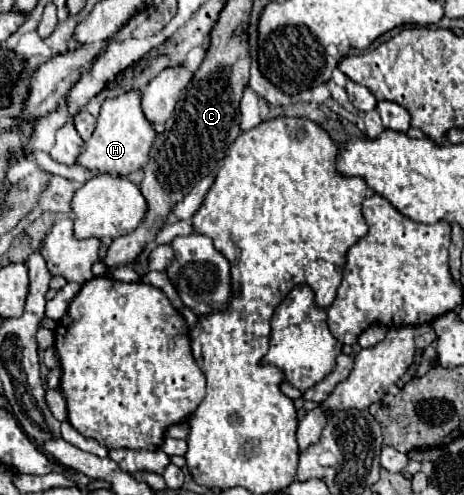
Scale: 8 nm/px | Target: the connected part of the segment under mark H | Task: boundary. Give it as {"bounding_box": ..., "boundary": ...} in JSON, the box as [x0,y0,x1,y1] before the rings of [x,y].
{"bounding_box":[77,91,157,177],"boundary":[[[127,91],[115,99],[103,101],[101,113],[97,117],[97,127],[91,139],[85,143],[85,151],[79,155],[77,163],[93,171],[125,177],[149,161],[149,151],[155,141],[155,135],[157,133],[151,121],[143,115],[143,109],[141,109],[141,93]]]}

